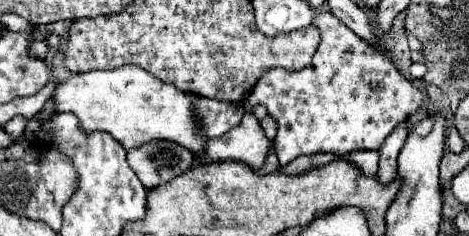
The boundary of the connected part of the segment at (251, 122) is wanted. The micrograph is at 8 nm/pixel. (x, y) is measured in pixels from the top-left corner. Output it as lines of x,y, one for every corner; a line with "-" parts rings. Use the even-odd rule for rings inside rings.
246,113
242,123
230,129
218,139
210,139
202,153
196,155
198,163
220,163
220,161
242,161
252,169
262,169
270,141
262,137
262,127
252,113

